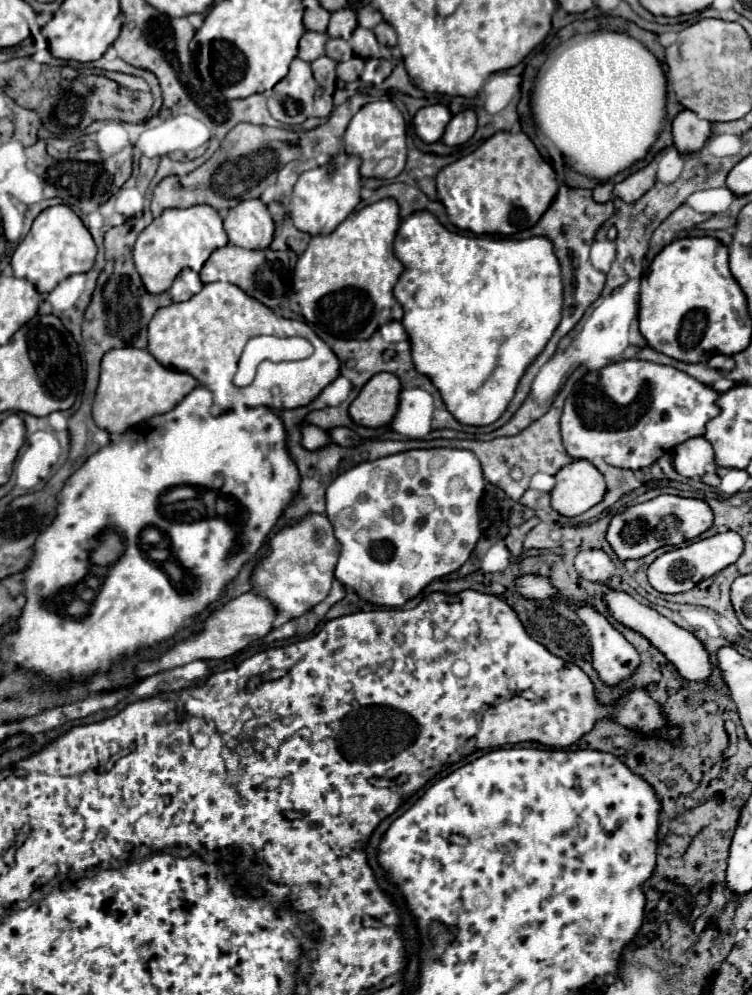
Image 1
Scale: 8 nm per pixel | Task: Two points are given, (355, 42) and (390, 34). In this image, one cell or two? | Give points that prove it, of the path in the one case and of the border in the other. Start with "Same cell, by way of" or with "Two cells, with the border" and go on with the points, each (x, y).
Two cells, with the border (373, 30), (376, 39), (378, 40), (379, 46), (383, 48)

